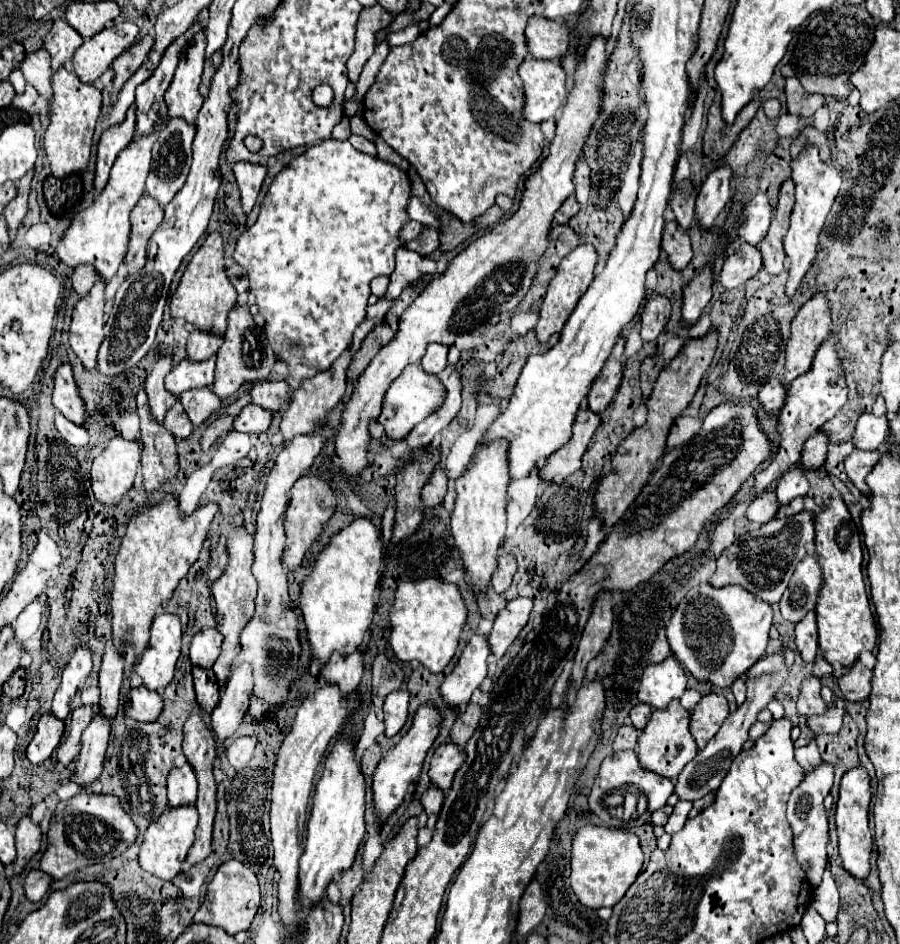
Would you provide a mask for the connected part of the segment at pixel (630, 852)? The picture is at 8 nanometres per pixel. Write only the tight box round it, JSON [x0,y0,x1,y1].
[571,824,643,908]

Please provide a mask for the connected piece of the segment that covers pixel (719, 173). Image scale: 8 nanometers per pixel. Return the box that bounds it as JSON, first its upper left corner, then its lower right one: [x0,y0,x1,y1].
[695,166,733,228]

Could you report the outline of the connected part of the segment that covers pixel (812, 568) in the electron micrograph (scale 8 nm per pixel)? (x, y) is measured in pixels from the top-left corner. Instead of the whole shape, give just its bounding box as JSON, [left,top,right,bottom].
[779,556,823,624]

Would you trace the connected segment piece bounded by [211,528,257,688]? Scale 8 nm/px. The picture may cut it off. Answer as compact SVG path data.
M235 528L229 538L227 538L227 550L229 550L229 564L225 568L225 572L221 574L219 580L215 580L211 584L211 594L215 598L217 604L217 630L223 634L223 650L221 656L217 658L213 672L221 684L221 688L225 688L227 678L231 674L231 664L235 660L235 656L239 654L239 634L241 630L247 626L247 622L251 620L251 616L255 614L255 596L257 596L257 580L251 572L251 566L255 562L253 556L253 540L255 540L255 532L249 532L247 528Z

